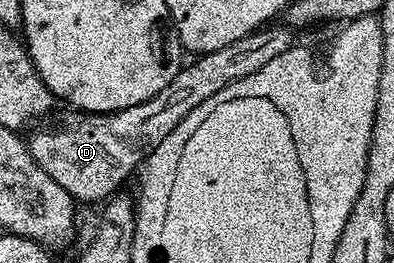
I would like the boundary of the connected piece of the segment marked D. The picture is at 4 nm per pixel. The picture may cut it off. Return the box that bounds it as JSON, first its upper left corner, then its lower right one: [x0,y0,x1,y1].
[27,23,294,202]

